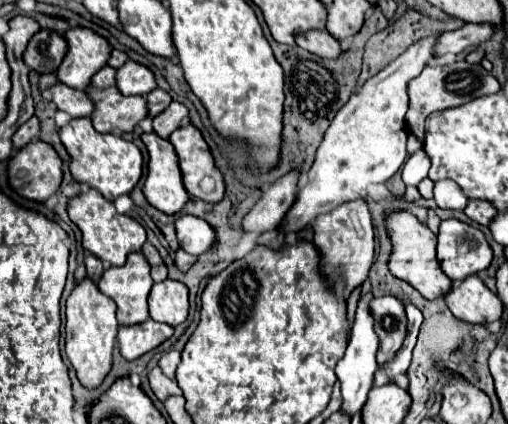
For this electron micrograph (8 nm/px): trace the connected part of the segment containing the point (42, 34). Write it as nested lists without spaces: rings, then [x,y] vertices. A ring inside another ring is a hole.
[[[41,29],[29,41],[23,57],[31,69],[39,73],[51,73],[61,65],[65,53],[67,53],[65,37],[57,31]]]

